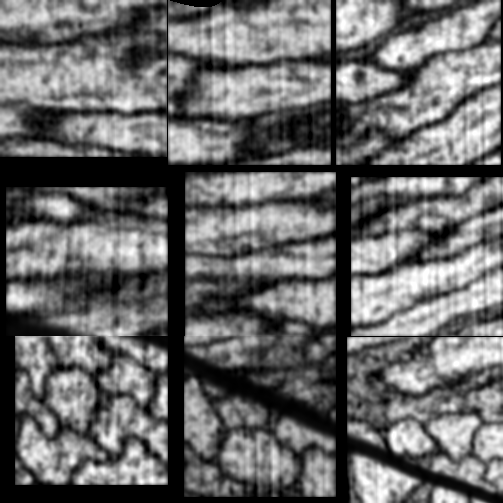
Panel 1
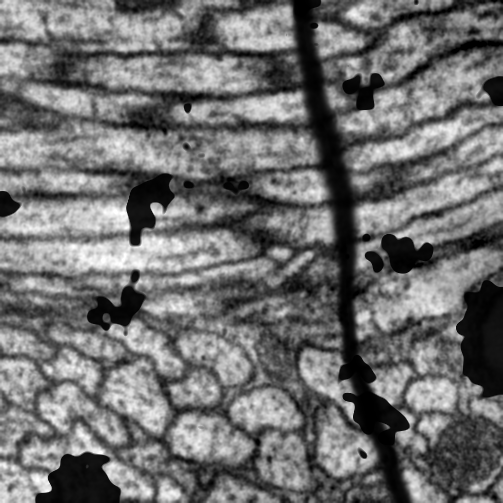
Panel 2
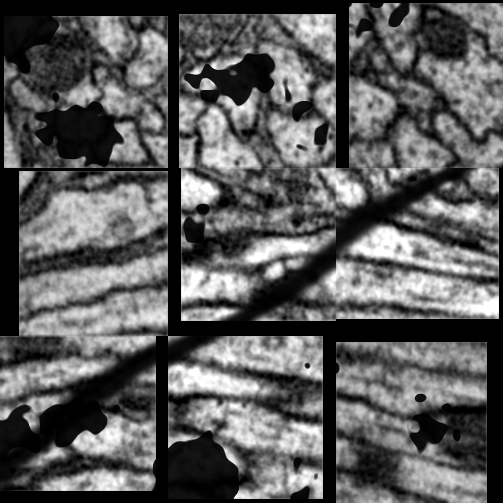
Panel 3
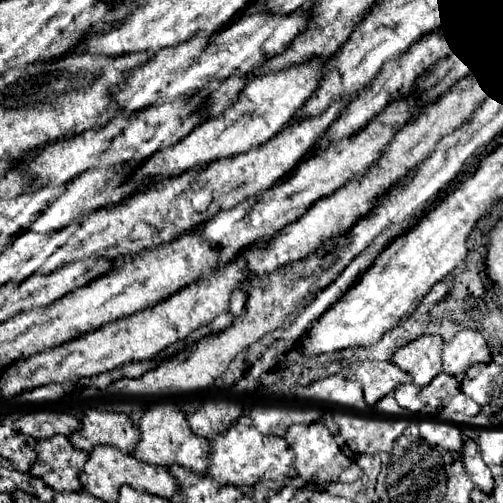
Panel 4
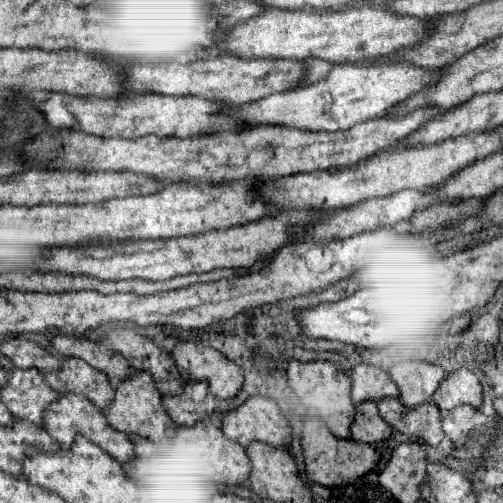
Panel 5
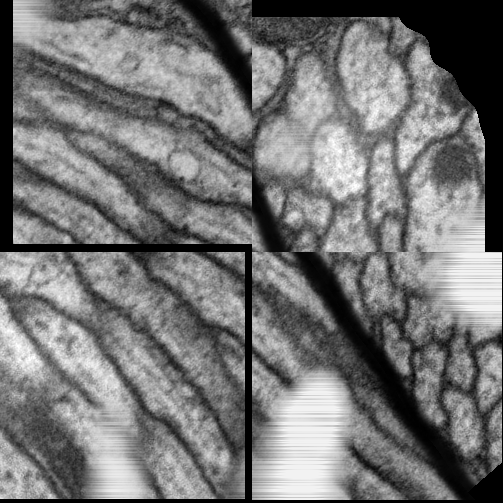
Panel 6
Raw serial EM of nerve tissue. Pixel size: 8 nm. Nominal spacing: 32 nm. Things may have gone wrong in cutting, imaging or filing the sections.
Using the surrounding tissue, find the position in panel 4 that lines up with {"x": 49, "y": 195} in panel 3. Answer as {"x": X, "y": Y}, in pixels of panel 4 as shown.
{"x": 463, "y": 255}

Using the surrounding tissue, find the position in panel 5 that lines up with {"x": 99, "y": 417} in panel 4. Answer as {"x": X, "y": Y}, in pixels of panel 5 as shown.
{"x": 77, "y": 364}

